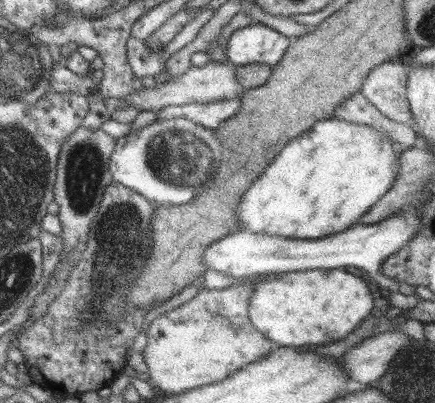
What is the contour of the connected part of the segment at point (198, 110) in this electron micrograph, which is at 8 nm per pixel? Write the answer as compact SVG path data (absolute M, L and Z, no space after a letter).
M240 96L217 102L187 103L169 105L154 112L155 120L169 120L170 118L186 118L203 128L221 128L224 120L229 118L237 109Z

